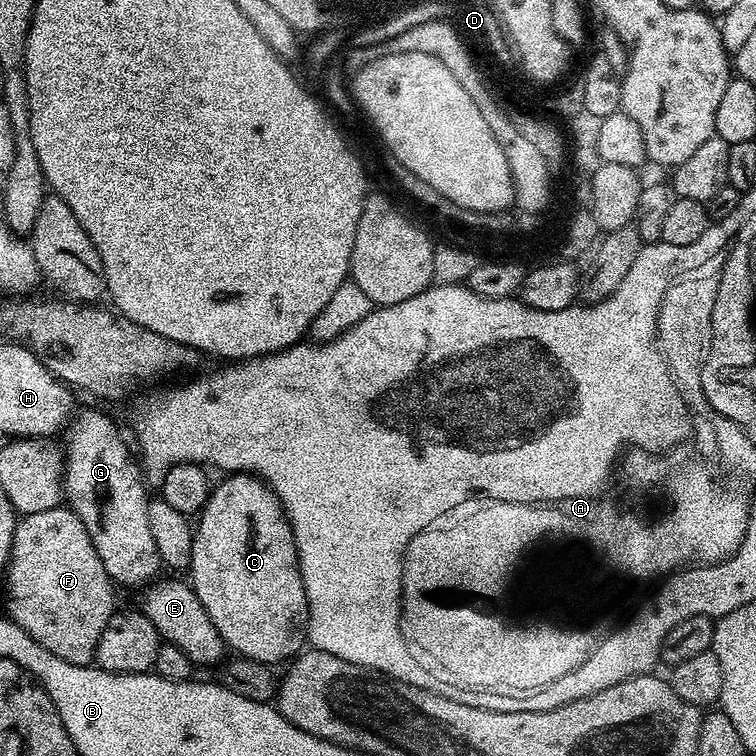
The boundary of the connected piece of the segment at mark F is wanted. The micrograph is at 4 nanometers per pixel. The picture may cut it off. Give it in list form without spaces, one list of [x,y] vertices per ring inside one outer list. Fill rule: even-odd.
[[[67,506],[38,510],[38,514],[23,517],[16,525],[12,557],[8,560],[6,575],[7,619],[30,634],[34,642],[50,650],[50,654],[71,664],[91,665],[96,658],[98,638],[102,638],[102,630],[106,630],[106,622],[110,622],[118,604],[112,593],[114,582],[106,574],[106,566],[102,566],[102,558],[98,558],[98,550],[94,550],[94,542],[86,526],[82,526],[82,518],[78,518],[78,514],[74,514]]]

